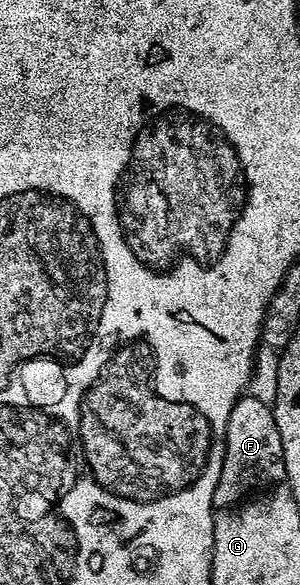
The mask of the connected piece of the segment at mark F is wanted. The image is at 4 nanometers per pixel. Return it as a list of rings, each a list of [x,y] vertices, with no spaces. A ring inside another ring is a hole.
[[[258,396],[237,398],[230,408],[230,416],[226,422],[225,455],[213,497],[214,507],[224,508],[266,484],[280,483],[284,473],[283,444],[279,436],[277,421],[273,415],[272,405],[266,399]],[[256,486],[261,487],[256,488]],[[248,490],[253,491],[248,492]],[[240,494],[245,495],[240,496]]]

